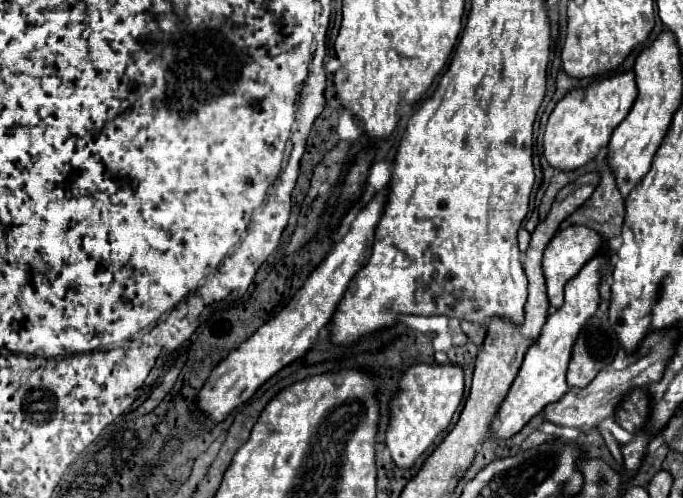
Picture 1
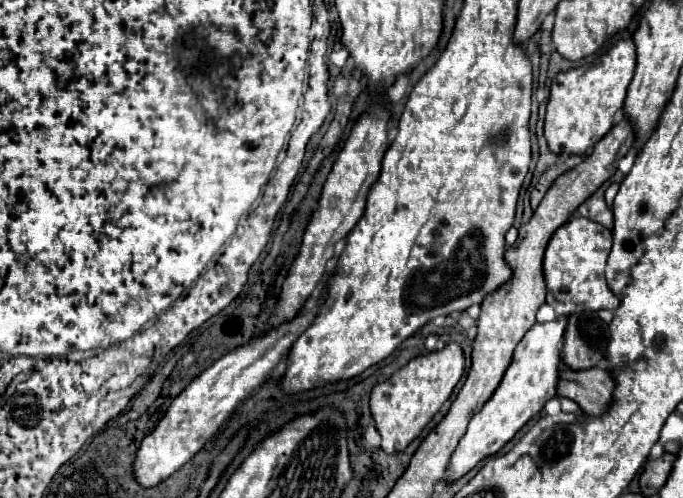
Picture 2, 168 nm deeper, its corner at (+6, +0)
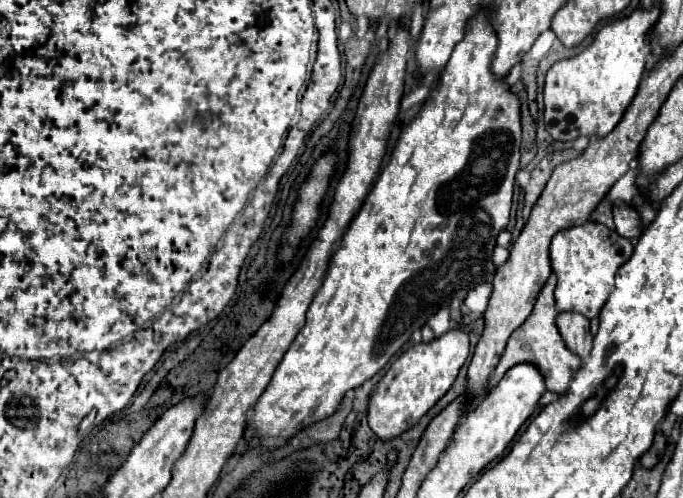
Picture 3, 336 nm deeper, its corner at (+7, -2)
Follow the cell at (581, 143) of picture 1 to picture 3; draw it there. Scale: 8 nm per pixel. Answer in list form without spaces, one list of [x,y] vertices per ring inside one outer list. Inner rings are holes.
[[[635,9],[629,17],[613,21],[597,33],[595,41],[577,57],[555,63],[543,89],[545,127],[555,141],[575,141],[577,137],[605,137],[615,129],[623,111],[637,93],[649,45],[645,31],[657,21],[659,9]]]

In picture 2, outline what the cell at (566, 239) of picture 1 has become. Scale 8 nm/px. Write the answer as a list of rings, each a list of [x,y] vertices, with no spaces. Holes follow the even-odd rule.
[[[572,217],[552,235],[546,257],[544,257],[544,277],[546,277],[546,303],[550,303],[556,311],[556,319],[564,319],[578,311],[614,311],[620,305],[620,299],[606,285],[604,269],[612,249],[612,233],[604,225],[584,219]]]

